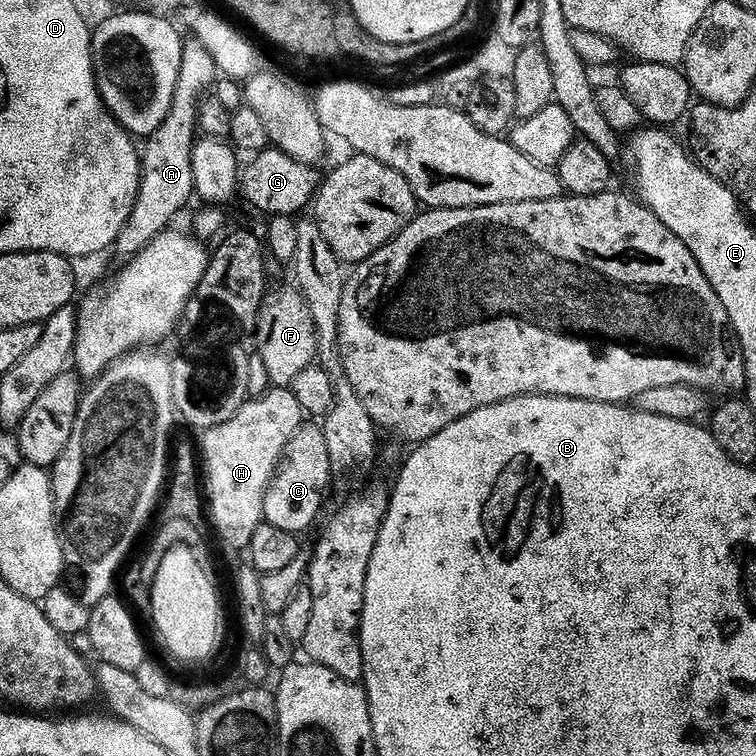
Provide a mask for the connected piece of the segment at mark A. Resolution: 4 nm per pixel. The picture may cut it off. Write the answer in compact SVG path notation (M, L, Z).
M174 94L172 112L166 122L152 136L147 137L148 149L142 152L142 175L140 177L140 194L132 211L132 217L125 224L122 234L114 245L124 258L133 258L163 232L173 227L172 219L194 200L195 178L194 158L192 152L198 141L197 116L201 103L196 96L177 96Z

